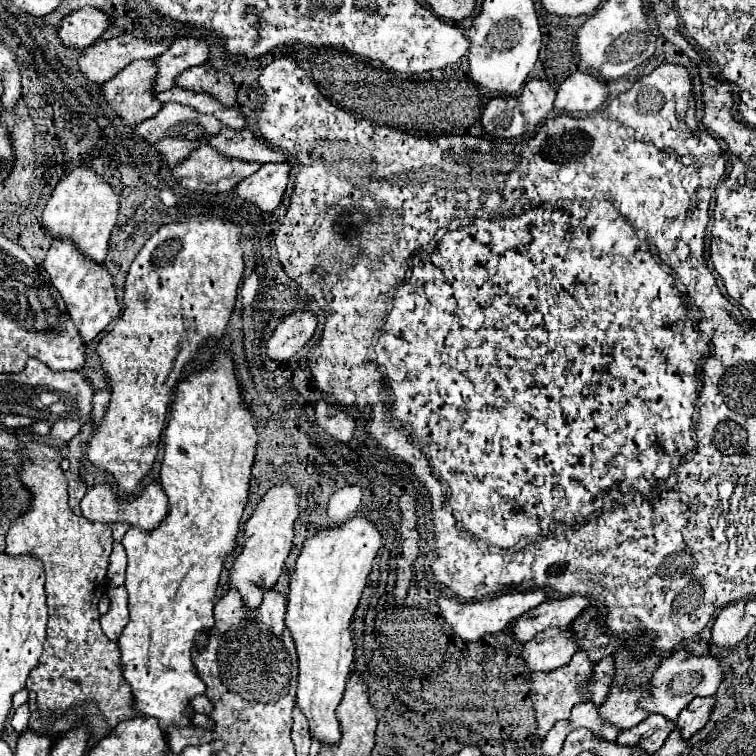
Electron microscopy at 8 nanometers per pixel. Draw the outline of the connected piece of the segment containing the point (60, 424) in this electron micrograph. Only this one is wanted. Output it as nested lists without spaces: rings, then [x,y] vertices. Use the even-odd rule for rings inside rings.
[[[59,419],[51,425],[49,437],[57,439],[57,441],[71,441],[79,431],[81,431],[81,419]]]

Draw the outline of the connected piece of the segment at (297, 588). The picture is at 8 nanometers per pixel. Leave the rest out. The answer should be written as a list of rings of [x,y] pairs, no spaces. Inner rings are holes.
[[[353,517],[341,527],[319,531],[307,539],[291,575],[285,623],[299,657],[297,709],[309,719],[311,737],[327,745],[339,743],[341,737],[335,709],[353,661],[351,619],[379,545],[377,529],[365,517]]]

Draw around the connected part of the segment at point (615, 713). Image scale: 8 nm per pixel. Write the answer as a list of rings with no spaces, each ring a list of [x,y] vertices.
[[[609,687],[609,695],[599,705],[599,715],[605,721],[611,721],[611,725],[619,729],[631,729],[637,723],[641,723],[647,717],[647,711],[637,707],[637,701],[645,697],[649,691],[647,687],[637,687],[631,691],[623,691],[619,687]]]

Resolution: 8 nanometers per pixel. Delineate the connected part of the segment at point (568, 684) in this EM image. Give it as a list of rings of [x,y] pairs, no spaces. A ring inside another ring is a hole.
[[[577,651],[571,661],[551,673],[531,673],[529,683],[531,683],[531,699],[533,699],[533,707],[535,707],[535,719],[537,719],[537,737],[543,739],[547,735],[547,731],[555,725],[555,721],[559,719],[569,719],[569,713],[573,709],[573,705],[583,703],[585,697],[579,693],[579,687],[591,677],[591,661],[587,659],[587,655],[583,651]]]

